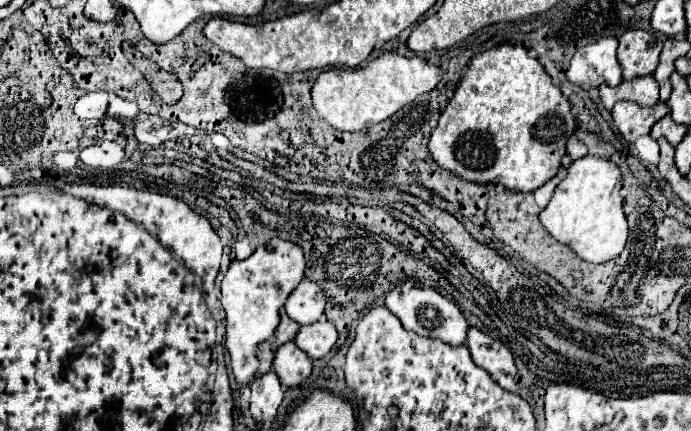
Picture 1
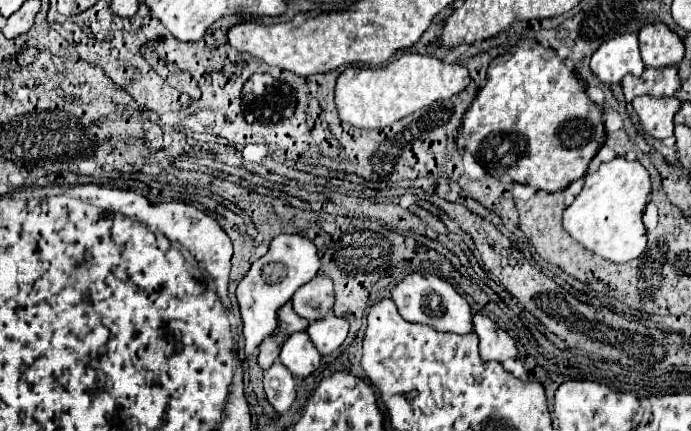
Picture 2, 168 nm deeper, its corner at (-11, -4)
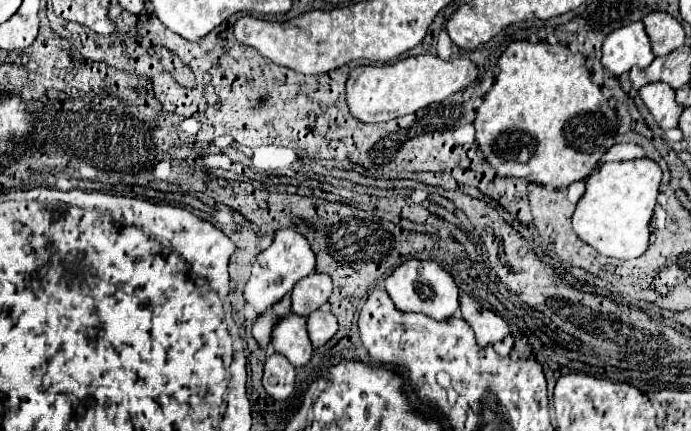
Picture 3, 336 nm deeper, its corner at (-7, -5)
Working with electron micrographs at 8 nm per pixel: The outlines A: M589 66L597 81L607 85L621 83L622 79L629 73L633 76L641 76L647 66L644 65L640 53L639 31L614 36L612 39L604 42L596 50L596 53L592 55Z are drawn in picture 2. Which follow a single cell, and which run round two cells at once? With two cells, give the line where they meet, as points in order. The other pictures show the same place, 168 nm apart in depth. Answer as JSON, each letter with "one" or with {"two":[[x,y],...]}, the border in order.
{"A":"one"}

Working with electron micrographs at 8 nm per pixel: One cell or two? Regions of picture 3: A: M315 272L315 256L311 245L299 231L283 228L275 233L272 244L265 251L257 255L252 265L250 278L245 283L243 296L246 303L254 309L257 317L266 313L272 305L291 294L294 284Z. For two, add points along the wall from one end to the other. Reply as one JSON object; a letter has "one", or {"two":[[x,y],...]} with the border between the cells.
{"A":"one"}

